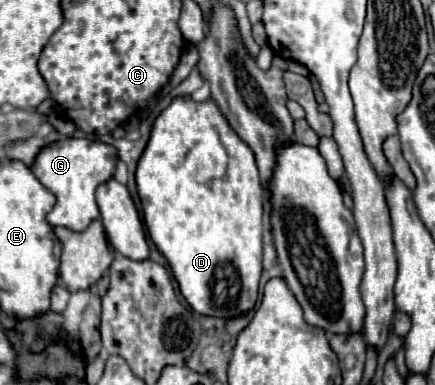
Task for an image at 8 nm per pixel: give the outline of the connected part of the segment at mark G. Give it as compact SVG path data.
M63 139L49 147L45 147L35 163L33 163L33 175L41 181L43 187L47 187L55 197L57 203L53 211L47 215L49 225L57 227L69 227L73 231L83 231L89 227L91 221L99 219L99 207L95 201L95 191L101 183L107 183L115 175L117 167L117 149L113 145L91 141L91 139Z

